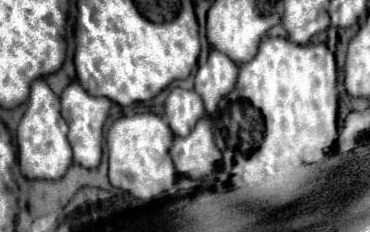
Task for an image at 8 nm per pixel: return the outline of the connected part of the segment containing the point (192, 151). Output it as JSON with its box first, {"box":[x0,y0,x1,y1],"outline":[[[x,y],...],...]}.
{"box":[169,116,221,178],"outline":[[[203,116],[203,120],[199,120],[189,136],[175,138],[169,152],[179,174],[189,178],[203,178],[211,174],[221,160],[221,152],[217,150],[213,140],[211,120]]]}

